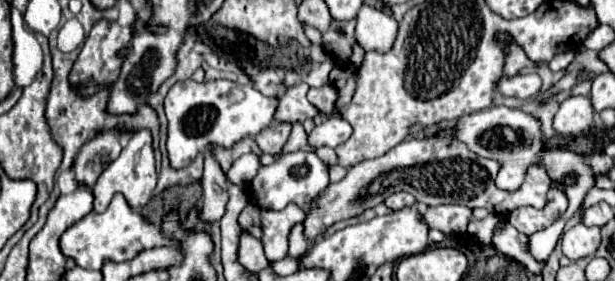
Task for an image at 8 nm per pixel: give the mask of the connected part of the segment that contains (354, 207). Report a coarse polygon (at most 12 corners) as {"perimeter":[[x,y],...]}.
{"perimeter":[[451,132],[409,138],[329,184],[303,220],[313,242],[399,190],[425,206],[505,214],[545,206],[531,166],[509,192],[501,164]]}

